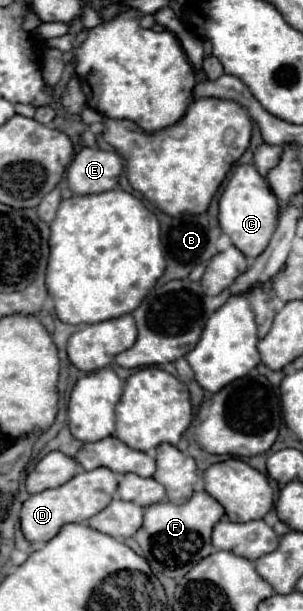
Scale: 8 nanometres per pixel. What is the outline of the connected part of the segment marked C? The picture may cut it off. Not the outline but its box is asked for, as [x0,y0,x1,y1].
[218,164,278,256]

